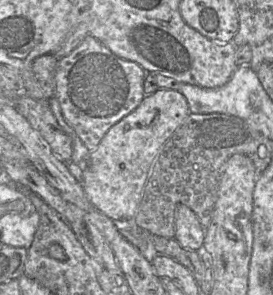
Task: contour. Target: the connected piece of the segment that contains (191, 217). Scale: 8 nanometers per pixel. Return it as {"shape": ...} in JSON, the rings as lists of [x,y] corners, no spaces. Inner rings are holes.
{"shape":[[[179,204],[175,211],[174,239],[181,247],[200,251],[205,237],[205,229],[197,215],[186,205]]]}

